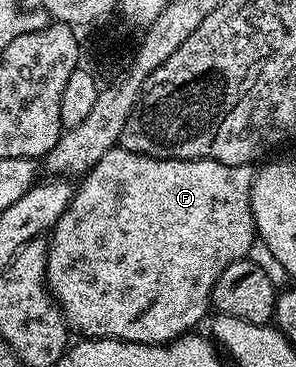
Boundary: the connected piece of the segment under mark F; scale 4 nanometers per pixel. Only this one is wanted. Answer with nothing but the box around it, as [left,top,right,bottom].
[46,146,256,346]

